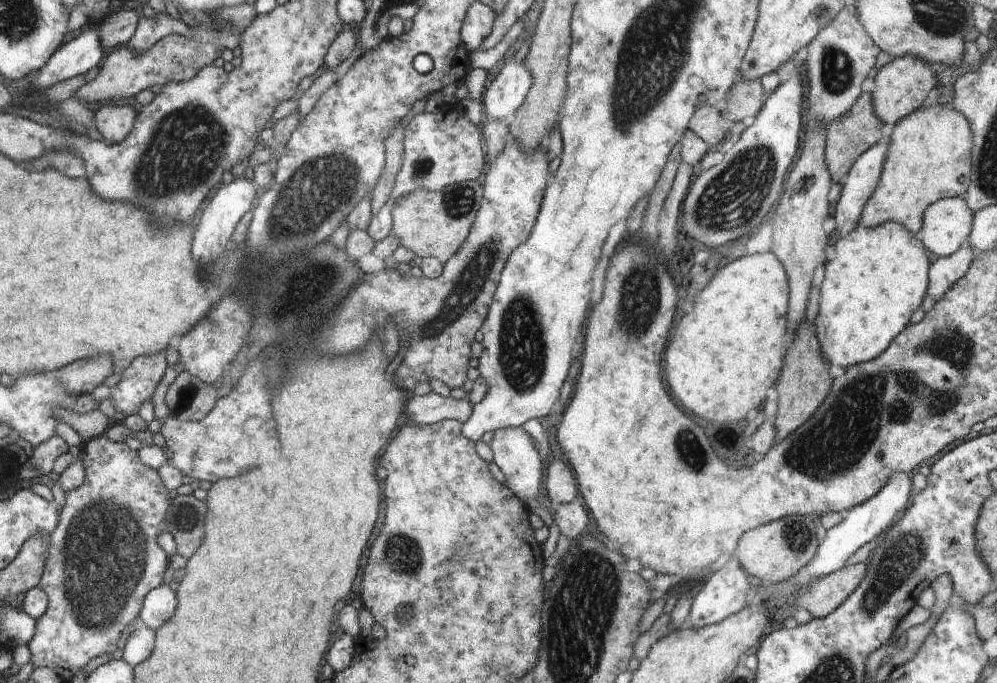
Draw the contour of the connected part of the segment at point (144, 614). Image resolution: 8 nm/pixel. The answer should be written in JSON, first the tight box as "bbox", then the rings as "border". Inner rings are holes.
{"bbox":[138,584,176,631],"border":[[[162,584],[146,594],[138,620],[156,631],[162,624],[166,624],[166,620],[172,618],[174,610],[176,610],[176,594],[168,585]]]}

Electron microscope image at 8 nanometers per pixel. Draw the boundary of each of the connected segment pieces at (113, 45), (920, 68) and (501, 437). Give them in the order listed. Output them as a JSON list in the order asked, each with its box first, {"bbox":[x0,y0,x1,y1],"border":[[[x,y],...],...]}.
[{"bbox":[95,6,140,51],"border":[[[135,6],[129,10],[108,14],[103,24],[95,30],[103,48],[111,51],[126,45],[135,33],[140,14],[139,9]]]},{"bbox":[871,55,936,124],"border":[[[906,55],[892,60],[882,66],[872,81],[876,85],[871,93],[873,107],[878,118],[884,124],[896,124],[902,117],[922,107],[932,88],[936,88],[936,74],[929,62],[919,59],[916,55]]]},{"bbox":[489,425,553,527],"border":[[[520,425],[519,427],[508,427],[496,429],[489,442],[493,450],[493,468],[502,479],[503,483],[508,484],[508,488],[521,500],[522,504],[531,512],[542,518],[544,527],[550,527],[553,518],[550,512],[538,500],[540,496],[540,484],[544,480],[542,474],[542,460],[538,454],[538,447],[534,445],[532,437]]]}]

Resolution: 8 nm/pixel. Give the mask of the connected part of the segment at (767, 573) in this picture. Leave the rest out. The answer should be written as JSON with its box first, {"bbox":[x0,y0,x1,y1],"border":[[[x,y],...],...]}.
{"bbox":[736,515,817,582],"border":[[[788,515],[778,521],[746,531],[736,547],[739,563],[749,572],[751,579],[758,582],[780,581],[796,576],[817,553],[816,524],[812,517],[804,515]]]}

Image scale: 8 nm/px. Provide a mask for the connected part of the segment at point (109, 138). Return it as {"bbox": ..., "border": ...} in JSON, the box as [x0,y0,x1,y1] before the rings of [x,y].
{"bbox":[94,106,137,145],"border":[[[102,106],[94,112],[95,128],[108,145],[122,142],[132,130],[137,112],[130,106]]]}

